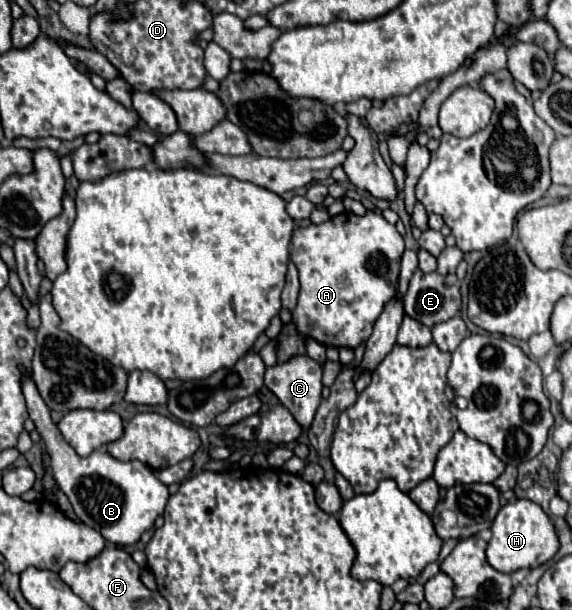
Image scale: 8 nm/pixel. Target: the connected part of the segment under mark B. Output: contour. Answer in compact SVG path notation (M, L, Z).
M29 376L23 378L23 394L27 400L29 416L35 422L35 430L39 432L49 454L51 474L59 488L67 494L77 518L83 524L101 532L107 542L113 542L117 546L135 544L141 534L153 526L157 516L163 514L163 508L169 500L167 486L159 482L155 472L139 460L121 462L105 450L95 450L87 458L77 456L75 450L63 440L57 424L51 420L49 408L45 406L43 398L35 388L35 382Z

